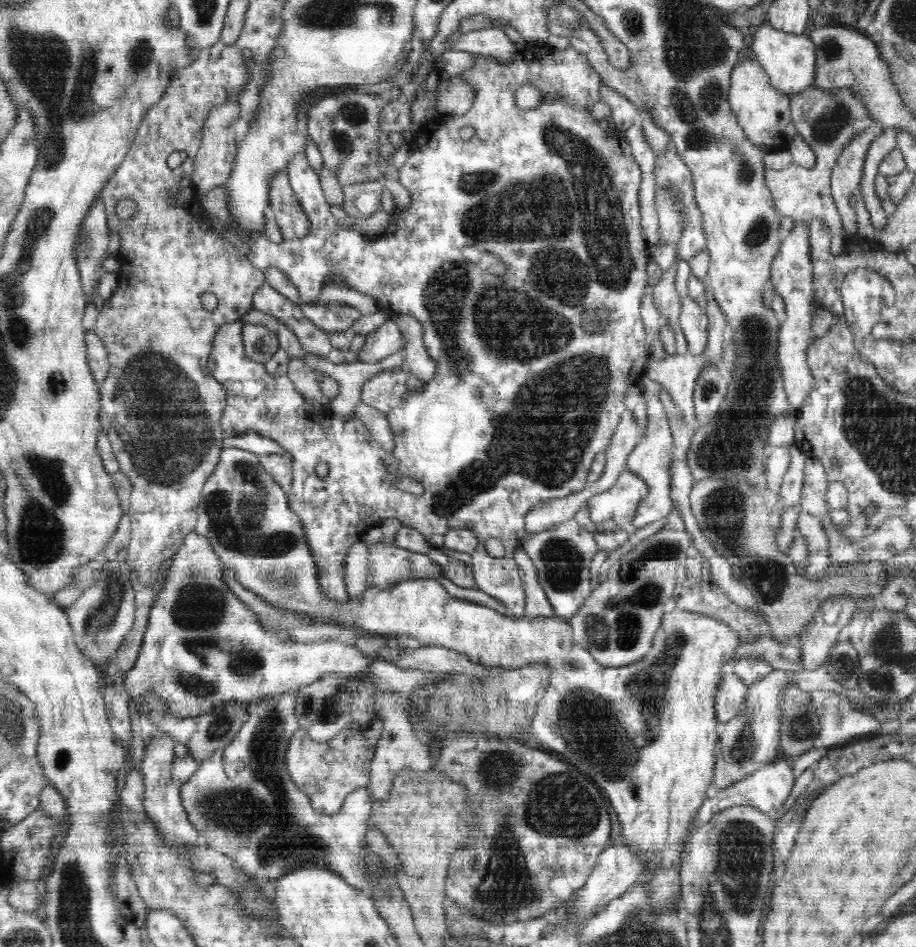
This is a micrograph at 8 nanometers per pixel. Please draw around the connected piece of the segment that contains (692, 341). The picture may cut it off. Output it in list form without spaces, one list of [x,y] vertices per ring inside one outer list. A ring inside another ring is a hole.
[[[686,296],[681,304],[678,325],[687,340],[687,354],[700,354],[706,350],[709,322],[706,311],[694,299]]]

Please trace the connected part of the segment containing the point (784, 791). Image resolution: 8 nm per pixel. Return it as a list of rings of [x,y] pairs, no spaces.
[[[794,758],[776,760],[763,766],[760,770],[754,771],[751,775],[746,776],[746,778],[743,778],[726,788],[720,789],[716,796],[704,799],[704,802],[700,804],[700,810],[696,812],[696,816],[694,816],[692,822],[690,822],[690,832],[696,827],[710,822],[710,819],[721,810],[733,806],[748,805],[772,815],[770,812],[776,810],[776,808],[780,808],[780,806],[786,802],[786,799],[790,796],[794,786],[796,776],[794,776],[794,772],[792,772],[792,764],[794,764]]]

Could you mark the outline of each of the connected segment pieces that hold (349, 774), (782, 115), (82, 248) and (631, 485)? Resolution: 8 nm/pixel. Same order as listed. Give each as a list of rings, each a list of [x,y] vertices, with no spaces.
[[[299,728],[286,750],[286,768],[298,788],[311,800],[311,805],[324,814],[340,812],[347,796],[360,787],[368,787],[370,782],[371,760],[376,747],[370,746],[362,731],[344,728],[330,740],[318,742],[304,729]]]
[[[751,55],[735,64],[731,72],[728,100],[746,137],[766,152],[786,150],[797,134],[791,119],[789,95],[776,90],[762,65]]]
[[[98,195],[80,223],[80,230],[74,247],[76,266],[85,299],[90,302],[90,294],[95,292],[105,270],[102,262],[110,257],[108,217],[102,196]]]
[[[624,469],[612,488],[589,499],[587,504],[592,522],[596,525],[611,520],[616,524],[629,524],[648,491],[641,478]]]

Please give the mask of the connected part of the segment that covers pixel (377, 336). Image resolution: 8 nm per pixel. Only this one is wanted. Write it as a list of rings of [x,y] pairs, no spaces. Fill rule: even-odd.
[[[392,320],[386,321],[365,337],[365,344],[357,354],[358,361],[376,363],[404,349],[404,337],[396,322]]]

